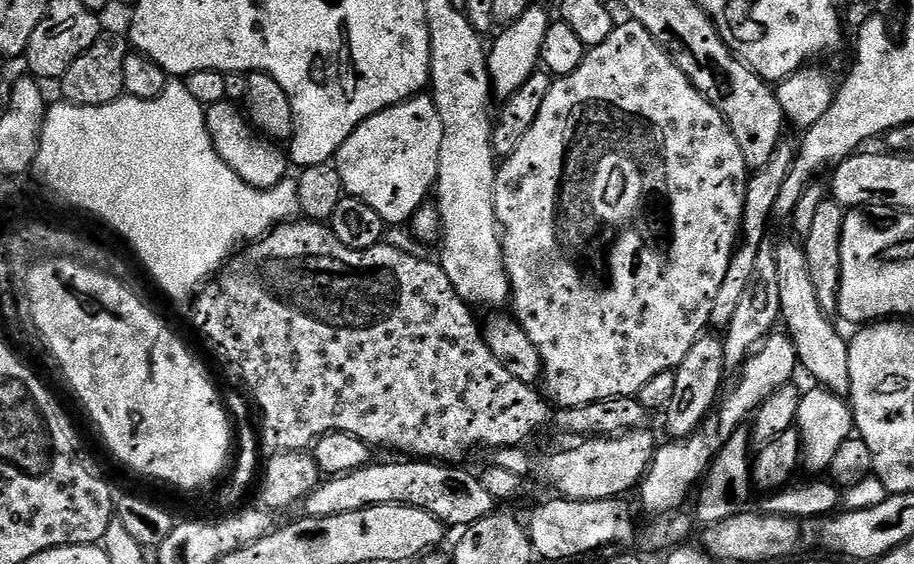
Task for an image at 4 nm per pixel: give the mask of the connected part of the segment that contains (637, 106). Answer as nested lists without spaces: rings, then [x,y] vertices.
[[[631,18],[625,19],[625,21],[625,24],[624,21],[617,23],[616,28],[610,34],[610,38],[606,38],[606,42],[602,42],[602,46],[589,48],[585,51],[582,66],[578,66],[578,70],[574,70],[574,74],[566,74],[553,79],[550,86],[550,94],[546,94],[546,102],[542,102],[542,110],[538,110],[538,118],[534,118],[534,126],[530,126],[530,131],[526,133],[526,138],[522,138],[518,150],[514,150],[514,154],[503,157],[502,163],[496,169],[494,202],[496,203],[496,217],[500,223],[502,233],[506,272],[512,287],[510,308],[516,311],[516,315],[514,315],[515,322],[524,329],[524,332],[530,338],[530,342],[534,342],[534,346],[538,346],[538,354],[544,363],[543,395],[560,410],[581,408],[606,398],[618,398],[619,396],[637,397],[639,391],[642,390],[642,386],[646,386],[658,374],[673,371],[682,362],[682,358],[686,358],[686,354],[690,354],[690,346],[694,346],[694,342],[698,342],[700,337],[705,335],[709,325],[711,325],[714,298],[726,278],[726,270],[730,270],[730,258],[736,253],[740,239],[740,223],[746,206],[746,186],[748,185],[750,170],[746,166],[746,158],[742,158],[742,150],[738,150],[738,142],[734,138],[730,126],[724,121],[722,114],[718,114],[716,107],[693,86],[690,78],[686,78],[686,74],[682,74],[682,70],[678,70],[678,66],[665,54],[662,46],[658,46],[658,42],[654,42],[650,30],[646,30],[646,26],[642,26]]]

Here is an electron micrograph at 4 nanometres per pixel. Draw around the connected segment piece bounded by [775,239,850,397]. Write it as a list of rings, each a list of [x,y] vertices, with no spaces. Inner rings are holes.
[[[795,239],[792,240],[775,245],[783,331],[792,339],[799,367],[803,371],[805,368],[819,387],[827,388],[835,396],[847,397],[850,390],[848,340],[832,325],[833,317],[824,312],[822,306],[818,306],[818,294],[814,294],[814,282],[810,278],[810,266],[806,266],[806,254],[803,247]]]

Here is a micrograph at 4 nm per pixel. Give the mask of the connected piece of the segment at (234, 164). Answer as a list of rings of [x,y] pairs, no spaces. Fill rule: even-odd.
[[[225,102],[215,104],[206,110],[208,117],[208,133],[214,142],[214,150],[246,182],[255,188],[272,188],[281,184],[289,175],[290,160],[283,147],[277,146],[273,141],[263,137],[251,124],[248,123],[243,111],[235,103]]]

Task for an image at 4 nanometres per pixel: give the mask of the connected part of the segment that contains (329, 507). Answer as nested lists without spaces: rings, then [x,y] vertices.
[[[400,458],[397,464],[376,464],[369,462],[364,467],[347,472],[341,476],[321,479],[313,490],[302,501],[304,516],[314,518],[330,518],[334,514],[350,514],[353,510],[366,510],[370,506],[386,506],[387,504],[401,504],[402,506],[414,506],[418,510],[426,510],[434,514],[449,529],[463,530],[476,524],[479,520],[487,520],[497,511],[498,501],[492,497],[482,486],[479,475],[474,471],[467,472],[464,468],[455,468],[452,462],[436,462],[428,458]]]

